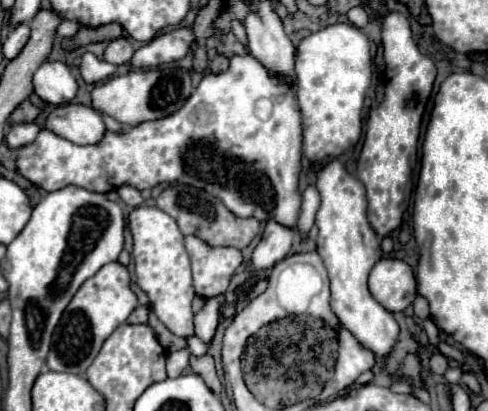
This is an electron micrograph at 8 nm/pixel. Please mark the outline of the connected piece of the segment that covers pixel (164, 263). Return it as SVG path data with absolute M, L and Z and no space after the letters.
M139 206L129 214L129 230L133 234L133 260L137 286L149 296L151 310L157 318L175 334L193 334L193 312L191 302L195 298L191 282L191 264L183 246L183 234L177 222L155 206Z

